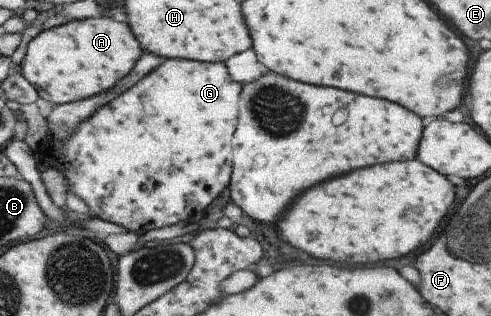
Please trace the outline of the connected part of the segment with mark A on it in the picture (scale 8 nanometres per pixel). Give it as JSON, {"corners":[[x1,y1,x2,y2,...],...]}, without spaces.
{"corners":[[104,17,72,21,51,30,42,30,37,34,27,46,26,54,20,64,20,72,38,90,40,98,54,105,84,101,96,94,108,92,119,85,122,78,127,78,128,74,135,70,140,56,144,54,138,40,132,32,132,27,125,22]]}

